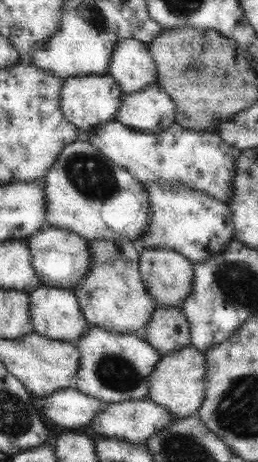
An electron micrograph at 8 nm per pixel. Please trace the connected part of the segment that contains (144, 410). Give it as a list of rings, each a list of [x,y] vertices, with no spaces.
[[[149,398],[104,403],[91,421],[94,432],[132,443],[144,443],[174,419],[166,408]]]

